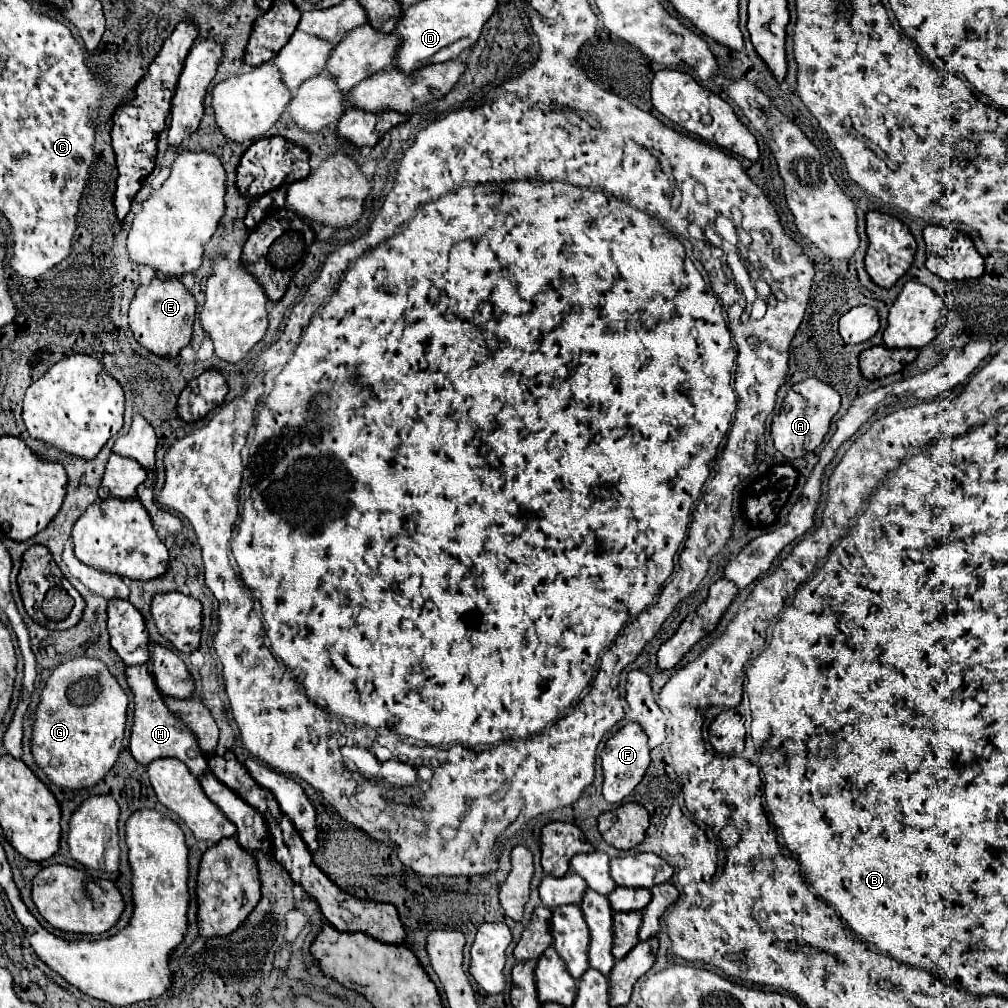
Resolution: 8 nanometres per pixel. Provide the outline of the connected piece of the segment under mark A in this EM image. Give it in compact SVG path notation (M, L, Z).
M814 377L804 379L802 383L794 385L786 395L780 413L772 417L770 433L774 439L774 447L786 457L786 461L802 457L808 451L814 451L824 441L824 435L828 433L830 421L836 415L838 407L840 407L840 395L830 385Z

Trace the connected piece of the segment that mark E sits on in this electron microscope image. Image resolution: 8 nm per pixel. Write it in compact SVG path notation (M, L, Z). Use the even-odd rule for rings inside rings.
M154 279L150 285L140 285L136 297L130 303L128 323L134 333L134 339L148 349L150 353L162 359L178 357L180 349L186 347L192 339L192 325L196 317L196 301L186 291L186 287L174 279Z

